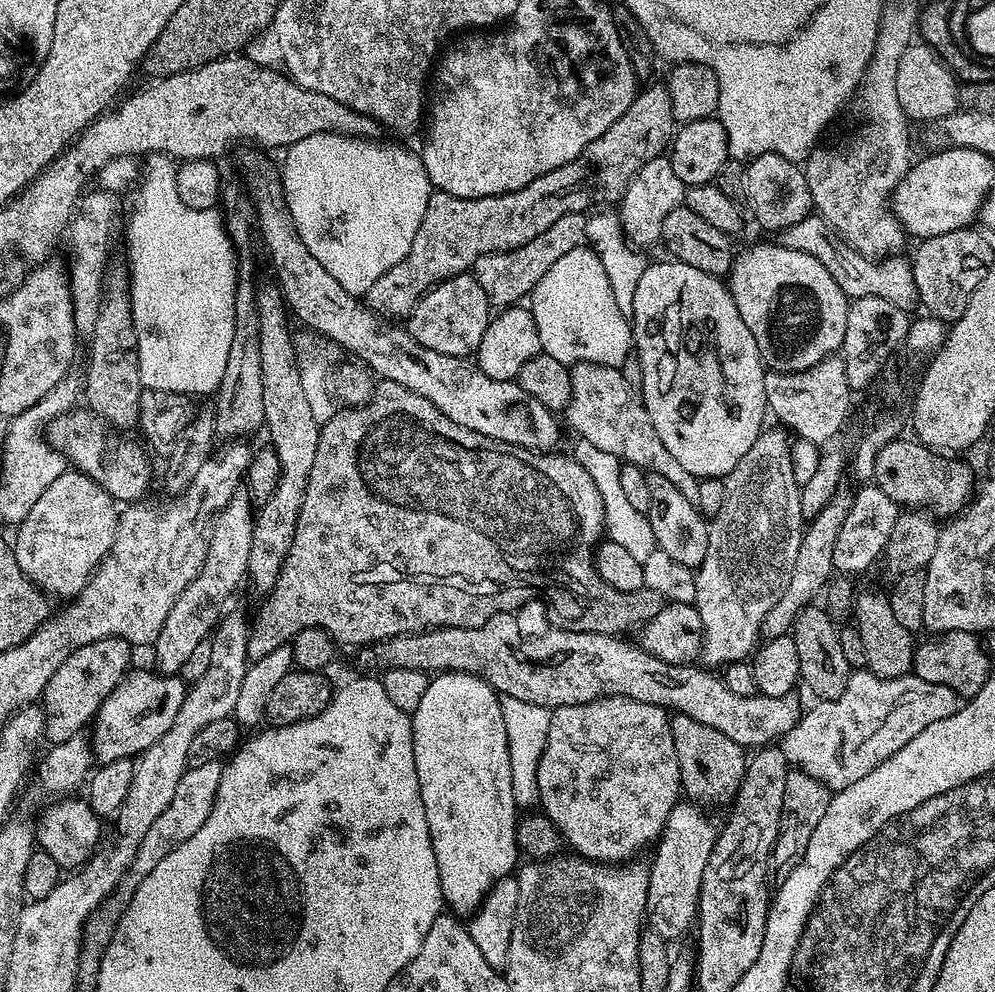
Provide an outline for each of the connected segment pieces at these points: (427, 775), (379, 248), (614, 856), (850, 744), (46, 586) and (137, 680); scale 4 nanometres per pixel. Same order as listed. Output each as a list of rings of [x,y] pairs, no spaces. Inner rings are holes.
[[[442,671],[429,679],[425,693],[422,694],[422,700],[418,703],[415,712],[411,713],[411,717],[412,745],[414,746],[414,762],[416,763],[416,773],[418,774],[418,786],[420,787],[422,806],[426,810],[426,826],[430,830],[430,842],[434,846],[434,858],[438,862],[440,889],[444,895],[445,905],[457,917],[468,918],[483,904],[493,886],[496,885],[497,880],[511,877],[517,871],[518,863],[516,864],[516,859],[522,856],[522,849],[516,842],[518,809],[514,802],[512,771],[510,770],[510,750],[506,742],[506,722],[502,722],[500,696],[487,681],[481,680],[479,676],[472,676],[470,673],[464,672]]]
[[[333,132],[310,134],[294,146],[296,152],[296,200],[291,201],[292,217],[298,234],[326,266],[326,270],[346,290],[353,294],[363,294],[368,287],[386,270],[398,266],[410,250],[410,242],[418,234],[426,208],[433,194],[433,186],[426,174],[426,166],[419,155],[380,144],[376,140],[363,140],[361,136],[343,136]]]
[[[602,697],[601,700],[586,702],[584,705],[562,706],[552,712],[552,721],[550,722],[550,734],[546,742],[546,750],[540,759],[538,766],[538,790],[540,791],[539,807],[543,815],[548,817],[552,827],[560,833],[573,853],[583,856],[586,860],[594,860],[597,864],[621,865],[625,862],[632,862],[637,859],[636,856],[648,843],[656,842],[660,839],[664,828],[664,820],[658,818],[652,813],[652,808],[648,805],[648,784],[652,788],[659,786],[663,780],[673,779],[676,763],[676,737],[674,735],[674,724],[668,721],[668,716],[663,712],[656,702],[635,701],[630,697]]]
[[[852,674],[845,688],[846,706],[844,708],[819,708],[817,703],[809,707],[809,712],[803,713],[792,729],[779,741],[778,746],[783,750],[789,765],[803,770],[818,782],[822,782],[833,793],[840,792],[846,786],[854,786],[858,778],[866,778],[874,766],[886,762],[910,738],[918,738],[930,722],[942,722],[942,718],[950,718],[962,706],[961,697],[946,686],[938,686],[934,682],[926,682],[914,674],[898,677],[896,680],[883,680],[871,674]]]
[[[66,470],[46,488],[46,494],[34,502],[30,514],[15,529],[16,542],[14,551],[18,566],[49,597],[68,596],[75,598],[84,588],[100,564],[107,558],[115,541],[118,519],[118,504],[111,494],[98,486],[98,482],[90,479],[79,470]]]
[[[129,671],[106,698],[94,721],[94,756],[101,765],[124,757],[136,758],[145,752],[152,743],[146,739],[144,730],[147,711],[151,708],[176,708],[182,710],[186,699],[186,684],[179,675],[157,674],[152,672]]]

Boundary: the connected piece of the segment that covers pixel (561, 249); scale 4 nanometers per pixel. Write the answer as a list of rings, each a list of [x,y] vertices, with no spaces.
[[[583,213],[566,215],[554,222],[545,234],[522,247],[506,252],[491,252],[478,258],[472,269],[473,281],[483,288],[491,307],[503,310],[521,303],[523,297],[529,297],[534,286],[543,275],[562,258],[567,251],[578,249],[586,244],[587,217]]]

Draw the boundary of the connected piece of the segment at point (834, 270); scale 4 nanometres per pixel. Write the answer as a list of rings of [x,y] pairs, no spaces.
[[[819,214],[808,216],[802,222],[798,222],[798,226],[784,229],[779,233],[778,240],[790,250],[802,250],[806,254],[818,258],[818,262],[822,262],[822,266],[826,266],[826,270],[830,270],[830,278],[834,278],[834,282],[838,282],[840,289],[849,298],[877,296],[886,298],[886,302],[894,302],[894,306],[905,310],[917,307],[918,297],[914,270],[907,259],[884,258],[877,262],[875,259],[865,258],[863,255],[853,252],[836,232],[830,230]]]

